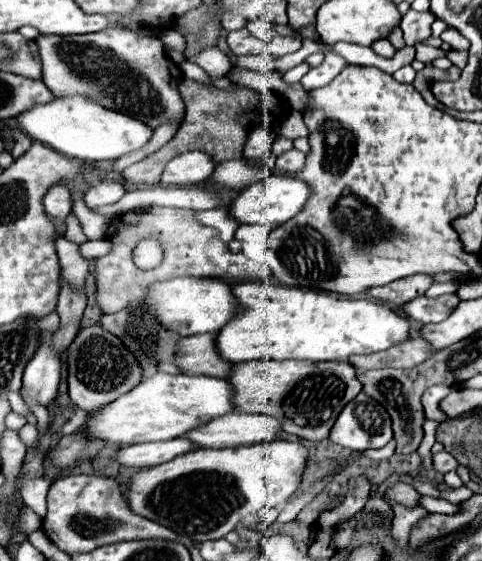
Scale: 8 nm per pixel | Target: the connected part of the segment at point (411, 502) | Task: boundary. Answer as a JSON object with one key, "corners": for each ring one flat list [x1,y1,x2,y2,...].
{"corners":[[398,483,398,485,394,485,394,487,390,487,388,489,388,499,392,499,392,501,396,501,396,503,400,503,400,505,404,505,404,507,418,507,418,499,422,497,420,493,418,495,414,495,414,493,418,493,412,485,408,485,408,483]]}

